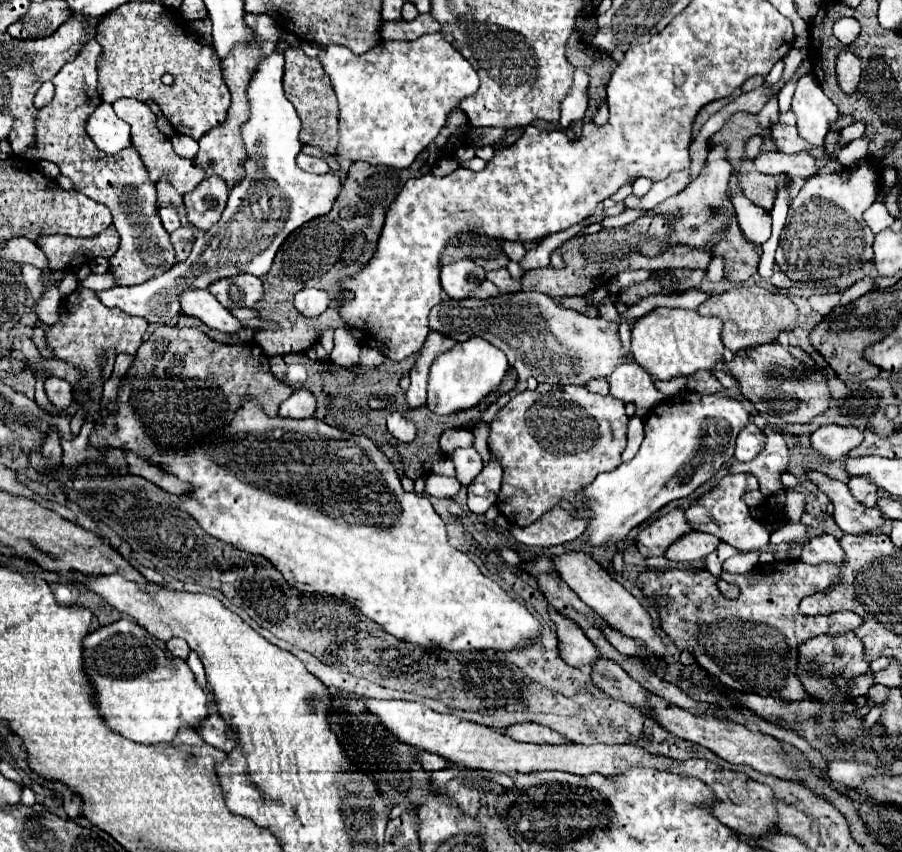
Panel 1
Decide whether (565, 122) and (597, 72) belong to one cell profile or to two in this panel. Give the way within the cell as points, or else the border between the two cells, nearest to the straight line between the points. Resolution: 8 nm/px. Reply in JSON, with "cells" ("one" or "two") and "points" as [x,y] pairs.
{"cells":"two","points":[[576,68],[580,67],[583,69],[589,78],[587,89],[588,107],[583,120]]}

